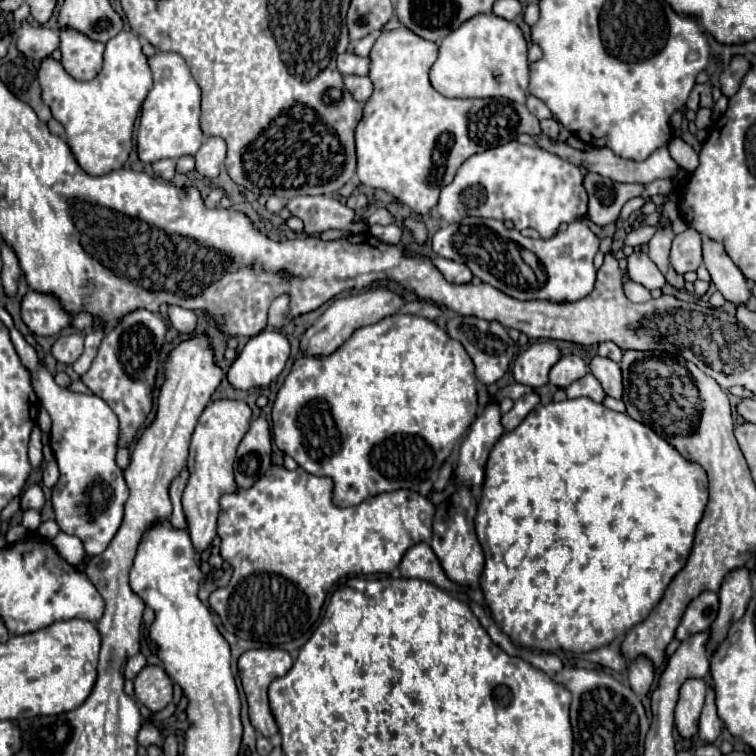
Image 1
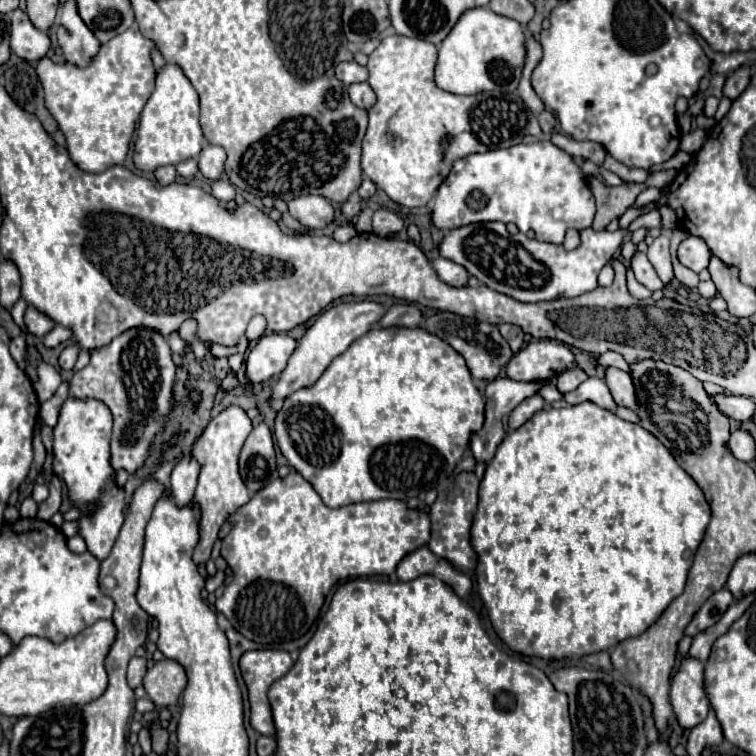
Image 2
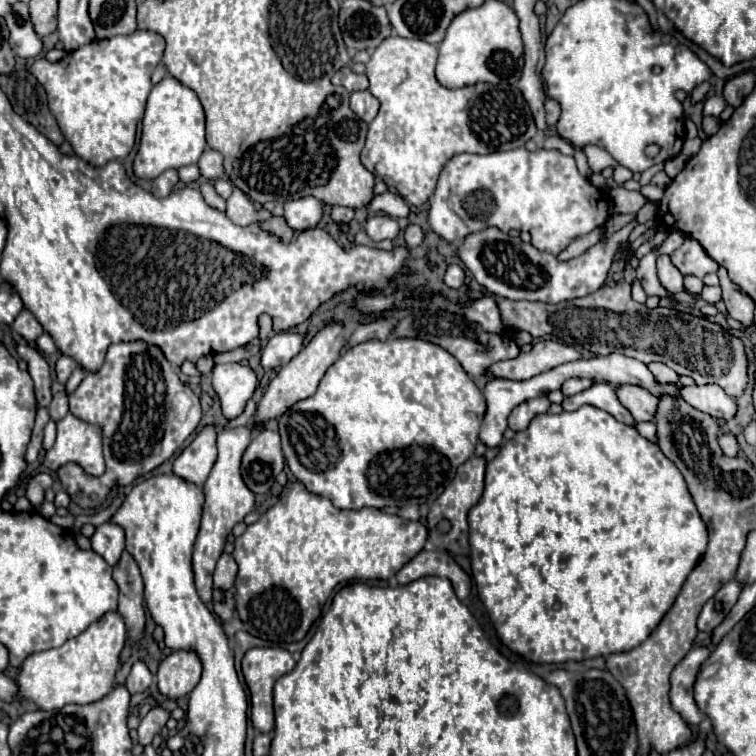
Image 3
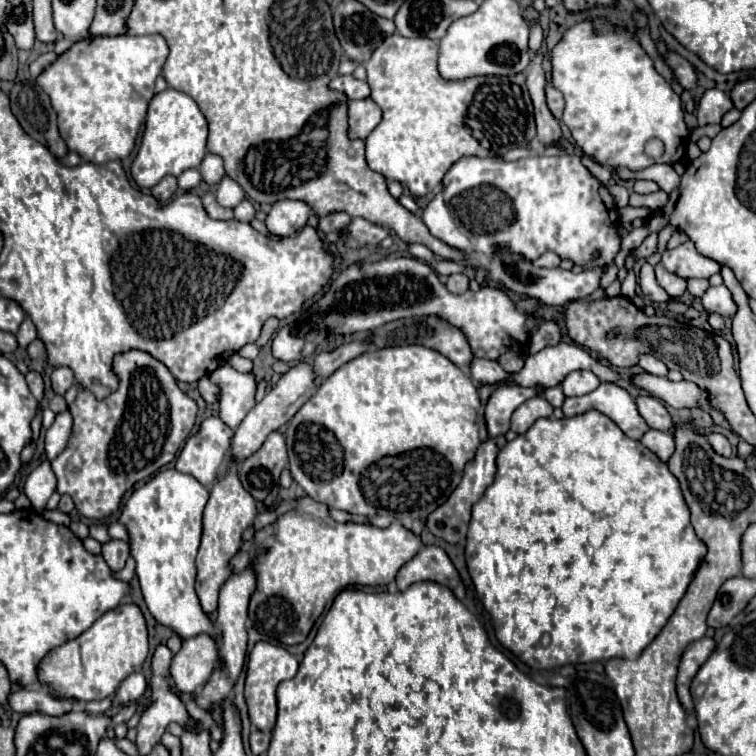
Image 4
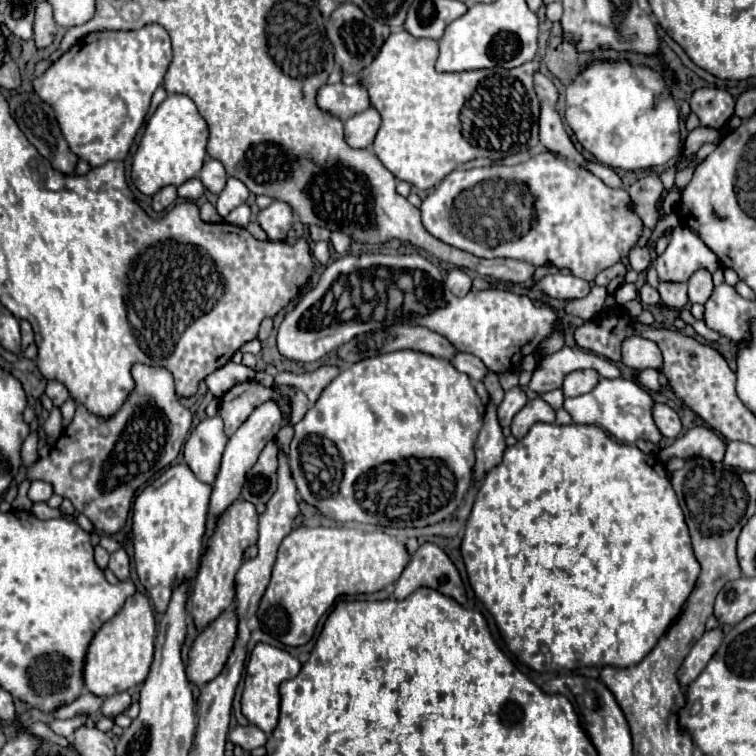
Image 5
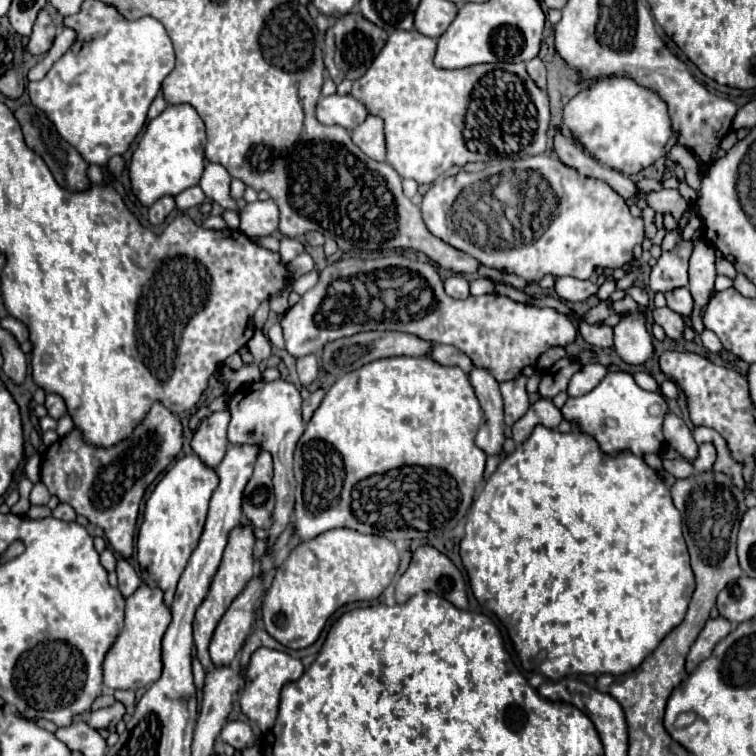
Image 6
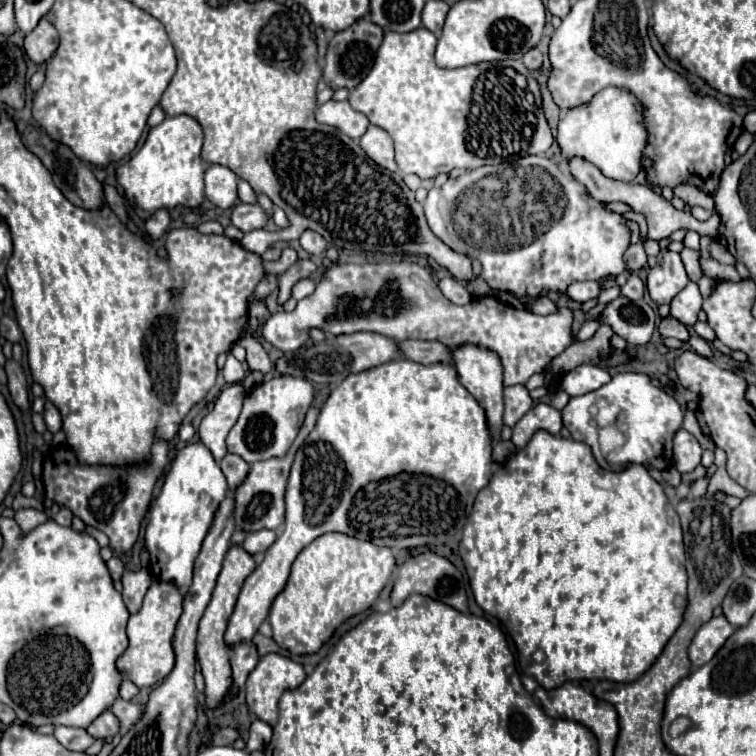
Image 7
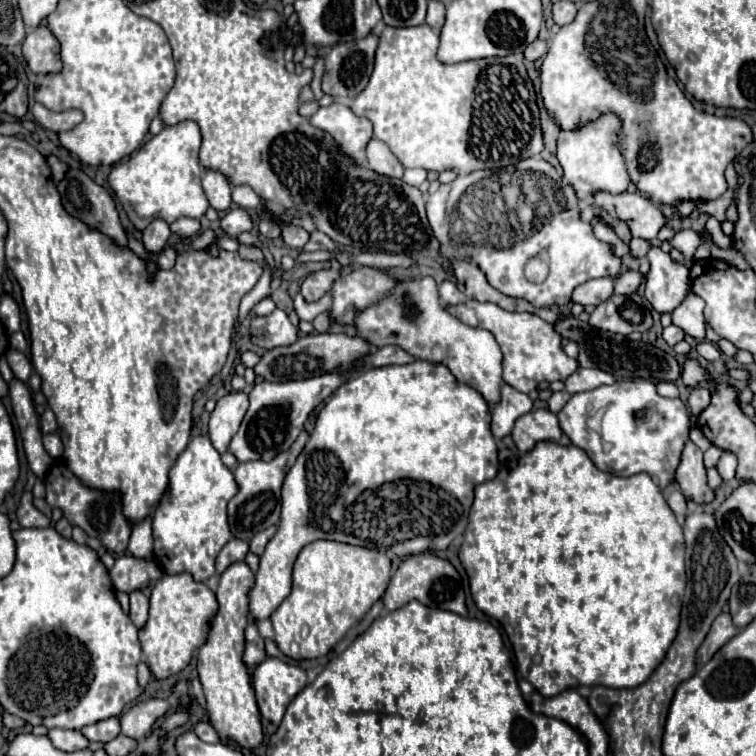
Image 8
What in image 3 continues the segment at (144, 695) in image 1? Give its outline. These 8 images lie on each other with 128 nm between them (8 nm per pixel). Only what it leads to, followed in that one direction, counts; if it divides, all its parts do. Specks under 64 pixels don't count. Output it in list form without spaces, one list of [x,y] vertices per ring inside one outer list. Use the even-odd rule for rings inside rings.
[[[176,650],[160,662],[158,690],[168,698],[182,698],[194,690],[200,676],[200,656],[194,650]]]

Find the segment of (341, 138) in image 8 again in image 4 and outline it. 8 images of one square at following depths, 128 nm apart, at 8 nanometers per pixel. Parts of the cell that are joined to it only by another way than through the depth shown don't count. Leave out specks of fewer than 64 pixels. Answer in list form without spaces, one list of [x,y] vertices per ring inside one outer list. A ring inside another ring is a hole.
[[[336,76],[330,86],[330,90],[338,90],[344,92],[348,96],[348,100],[364,100],[370,96],[370,88],[364,80],[356,80],[352,76]]]

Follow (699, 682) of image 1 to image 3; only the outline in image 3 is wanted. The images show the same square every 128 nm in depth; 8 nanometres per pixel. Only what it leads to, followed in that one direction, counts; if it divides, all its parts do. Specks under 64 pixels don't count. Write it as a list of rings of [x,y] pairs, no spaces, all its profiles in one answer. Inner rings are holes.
[[[694,646],[672,672],[672,688],[670,688],[672,708],[688,724],[700,724],[704,720],[704,714],[698,710],[698,706],[694,702],[692,686],[694,686],[694,680],[696,680],[696,674],[698,674],[702,662],[708,656],[710,656],[710,650],[706,646]]]

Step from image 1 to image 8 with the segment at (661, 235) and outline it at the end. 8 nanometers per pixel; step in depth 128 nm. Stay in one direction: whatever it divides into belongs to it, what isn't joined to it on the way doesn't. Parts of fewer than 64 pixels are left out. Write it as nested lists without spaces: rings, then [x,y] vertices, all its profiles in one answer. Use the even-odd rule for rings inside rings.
[[[688,294],[686,300],[672,312],[672,324],[682,328],[684,334],[704,340],[706,338],[706,322],[704,322],[704,300]]]

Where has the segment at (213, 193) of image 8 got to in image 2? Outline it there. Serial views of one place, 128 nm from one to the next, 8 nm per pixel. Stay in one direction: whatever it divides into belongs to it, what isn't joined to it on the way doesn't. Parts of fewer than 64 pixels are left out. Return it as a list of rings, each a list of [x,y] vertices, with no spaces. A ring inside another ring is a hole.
[[[204,146],[204,150],[198,156],[198,168],[204,178],[208,180],[218,180],[226,162],[226,152],[220,146]]]

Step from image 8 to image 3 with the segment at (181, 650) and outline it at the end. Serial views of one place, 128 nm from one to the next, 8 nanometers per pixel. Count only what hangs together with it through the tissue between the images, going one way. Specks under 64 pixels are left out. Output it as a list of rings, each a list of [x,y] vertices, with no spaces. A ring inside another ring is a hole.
[[[106,612],[92,622],[80,636],[70,638],[60,648],[36,652],[22,664],[18,686],[20,696],[34,700],[42,710],[62,708],[66,704],[92,704],[102,700],[114,684],[116,670],[120,668],[120,652],[126,646],[128,628],[118,612]]]

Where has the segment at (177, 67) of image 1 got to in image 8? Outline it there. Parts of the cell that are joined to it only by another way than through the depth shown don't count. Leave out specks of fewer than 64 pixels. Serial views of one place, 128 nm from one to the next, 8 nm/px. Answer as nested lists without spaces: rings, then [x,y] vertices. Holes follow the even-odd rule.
[[[184,120],[176,126],[166,126],[126,162],[120,162],[112,168],[108,184],[132,220],[144,224],[154,218],[160,218],[166,224],[172,224],[182,216],[204,216],[204,212],[208,210],[208,200],[201,185],[205,169],[198,164],[198,148],[201,142],[198,124],[192,120]]]

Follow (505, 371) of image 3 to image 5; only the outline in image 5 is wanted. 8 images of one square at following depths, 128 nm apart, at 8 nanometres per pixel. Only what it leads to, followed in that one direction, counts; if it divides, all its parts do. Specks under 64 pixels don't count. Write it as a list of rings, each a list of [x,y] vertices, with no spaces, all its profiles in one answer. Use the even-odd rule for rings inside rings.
[[[564,346],[562,350],[548,354],[540,360],[538,368],[532,374],[530,380],[530,390],[538,392],[540,396],[546,392],[552,392],[556,388],[562,388],[564,378],[582,368],[594,368],[600,376],[604,378],[618,378],[622,376],[622,370],[608,358],[602,358],[594,352],[584,352],[580,348],[568,348]],[[454,352],[450,362],[452,362],[452,366],[456,370],[468,374],[472,380],[482,380],[486,376],[486,372],[488,372],[480,358],[476,358],[472,354],[466,354],[466,352]],[[642,370],[642,372],[636,376],[636,380],[638,380],[644,388],[648,388],[648,390],[658,392],[661,389],[661,384],[658,382],[658,372],[656,372],[656,370]]]

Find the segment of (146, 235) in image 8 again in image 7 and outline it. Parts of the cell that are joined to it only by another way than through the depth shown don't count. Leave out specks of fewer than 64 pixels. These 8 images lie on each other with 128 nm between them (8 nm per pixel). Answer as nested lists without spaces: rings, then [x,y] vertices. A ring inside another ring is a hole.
[[[158,210],[156,214],[152,214],[152,216],[146,220],[144,230],[146,230],[146,234],[148,234],[152,240],[158,240],[158,238],[162,238],[162,236],[166,234],[168,226],[170,226],[170,212],[168,212],[168,210]]]

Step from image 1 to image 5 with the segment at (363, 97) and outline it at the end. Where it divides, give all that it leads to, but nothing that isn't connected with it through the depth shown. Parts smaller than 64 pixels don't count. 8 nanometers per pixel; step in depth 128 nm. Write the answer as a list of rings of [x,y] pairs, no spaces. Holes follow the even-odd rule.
[[[370,106],[368,110],[346,120],[344,136],[352,148],[372,148],[378,128],[380,128],[380,114],[376,112],[376,108]]]

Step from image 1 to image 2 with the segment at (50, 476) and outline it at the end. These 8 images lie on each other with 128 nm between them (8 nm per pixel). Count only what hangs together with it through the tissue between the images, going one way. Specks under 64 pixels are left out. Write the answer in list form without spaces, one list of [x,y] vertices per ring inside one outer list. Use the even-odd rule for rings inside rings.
[[[54,478],[50,482],[50,496],[38,506],[38,518],[40,520],[50,520],[54,512],[60,510],[60,504],[62,504],[62,484],[60,484],[60,478]]]

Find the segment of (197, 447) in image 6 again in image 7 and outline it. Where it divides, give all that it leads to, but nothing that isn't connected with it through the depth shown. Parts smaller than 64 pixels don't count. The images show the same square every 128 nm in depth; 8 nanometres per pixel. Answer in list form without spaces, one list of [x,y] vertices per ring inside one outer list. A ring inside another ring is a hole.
[[[232,384],[222,390],[214,408],[208,412],[208,416],[202,418],[202,424],[198,428],[200,442],[210,448],[216,462],[220,462],[226,456],[226,436],[240,416],[242,400],[242,384]]]

